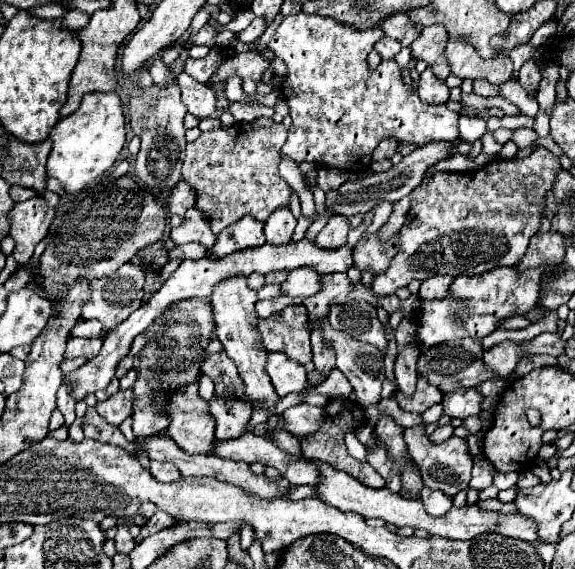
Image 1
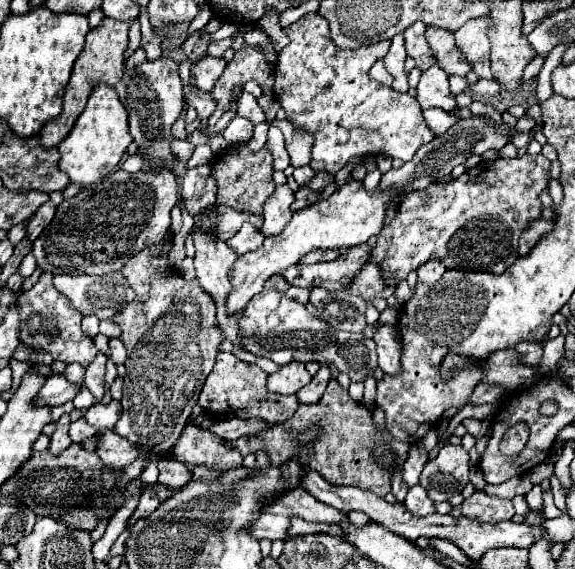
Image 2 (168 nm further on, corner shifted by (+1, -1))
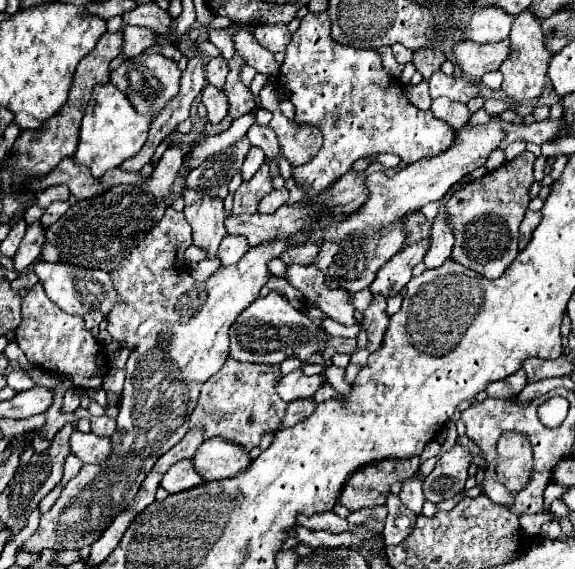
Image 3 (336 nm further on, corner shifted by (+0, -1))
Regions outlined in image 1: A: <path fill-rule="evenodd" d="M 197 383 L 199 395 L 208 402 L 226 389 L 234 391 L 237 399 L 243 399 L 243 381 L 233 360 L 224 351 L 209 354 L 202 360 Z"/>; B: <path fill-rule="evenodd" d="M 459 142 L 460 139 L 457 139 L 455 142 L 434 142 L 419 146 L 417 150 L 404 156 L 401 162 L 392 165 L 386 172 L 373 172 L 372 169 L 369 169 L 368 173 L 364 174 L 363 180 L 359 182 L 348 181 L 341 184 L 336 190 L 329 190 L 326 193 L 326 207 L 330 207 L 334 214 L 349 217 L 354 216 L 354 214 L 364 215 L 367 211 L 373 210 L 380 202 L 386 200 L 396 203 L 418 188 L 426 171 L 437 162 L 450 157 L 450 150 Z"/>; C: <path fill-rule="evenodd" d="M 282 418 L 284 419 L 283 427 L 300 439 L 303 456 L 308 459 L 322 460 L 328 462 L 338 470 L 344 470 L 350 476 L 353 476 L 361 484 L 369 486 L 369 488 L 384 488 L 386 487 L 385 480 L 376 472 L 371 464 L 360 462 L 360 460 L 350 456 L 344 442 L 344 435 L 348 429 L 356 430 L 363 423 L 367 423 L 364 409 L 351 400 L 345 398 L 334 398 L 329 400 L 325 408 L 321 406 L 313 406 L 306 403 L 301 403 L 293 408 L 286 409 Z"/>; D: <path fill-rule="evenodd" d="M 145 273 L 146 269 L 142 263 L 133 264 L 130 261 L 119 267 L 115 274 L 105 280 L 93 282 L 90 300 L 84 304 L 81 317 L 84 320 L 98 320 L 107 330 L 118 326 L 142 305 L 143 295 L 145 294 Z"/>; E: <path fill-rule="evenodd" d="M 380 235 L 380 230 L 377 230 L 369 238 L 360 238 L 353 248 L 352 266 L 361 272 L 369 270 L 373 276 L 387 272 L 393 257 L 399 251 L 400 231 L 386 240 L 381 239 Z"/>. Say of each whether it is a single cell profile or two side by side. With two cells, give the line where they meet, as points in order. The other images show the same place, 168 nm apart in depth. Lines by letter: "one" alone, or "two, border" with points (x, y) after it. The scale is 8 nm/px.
A: two, border (200, 373), (205, 373), (212, 379), (214, 382), (213, 391), (216, 394)
B: one
C: two, border (324, 408), (324, 419), (316, 431), (300, 439)
D: one
E: one

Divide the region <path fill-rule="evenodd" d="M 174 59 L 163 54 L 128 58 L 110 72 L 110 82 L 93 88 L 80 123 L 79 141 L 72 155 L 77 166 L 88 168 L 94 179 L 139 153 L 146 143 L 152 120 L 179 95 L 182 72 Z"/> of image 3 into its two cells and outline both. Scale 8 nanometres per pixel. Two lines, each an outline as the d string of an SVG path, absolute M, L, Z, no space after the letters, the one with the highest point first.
M141 54L128 58L125 63L110 72L110 83L113 83L121 93L129 99L139 114L150 114L154 120L162 114L169 101L179 95L182 72L174 59L164 57L163 54Z
M113 83L93 88L80 123L79 141L72 155L77 166L88 168L94 179L113 170L139 153L146 143L152 120L150 114L139 114L129 99Z

